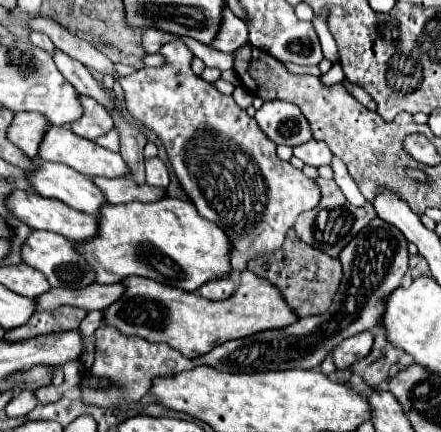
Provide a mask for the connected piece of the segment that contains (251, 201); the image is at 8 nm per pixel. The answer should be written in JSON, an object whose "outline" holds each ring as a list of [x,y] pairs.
{"outline":[[[174,40],[174,42],[170,42],[170,44],[164,44],[160,52],[162,52],[162,56],[166,58],[166,64],[164,64],[162,68],[142,68],[142,70],[138,70],[138,72],[134,72],[134,74],[130,74],[130,76],[116,78],[116,80],[120,82],[120,86],[122,86],[122,90],[124,90],[126,110],[130,112],[130,116],[132,116],[134,120],[138,120],[140,124],[144,124],[148,130],[154,130],[154,132],[158,134],[158,138],[164,142],[166,152],[168,152],[168,158],[170,158],[170,162],[172,162],[172,168],[174,168],[174,172],[176,172],[176,176],[178,176],[182,188],[184,188],[186,194],[192,198],[192,202],[196,204],[198,212],[200,212],[206,220],[216,222],[216,224],[230,236],[232,246],[234,246],[234,250],[232,250],[232,268],[238,270],[238,272],[242,272],[242,270],[246,270],[246,262],[248,262],[250,258],[254,258],[254,256],[258,256],[258,254],[262,254],[262,252],[278,250],[278,248],[282,246],[284,236],[286,236],[288,228],[294,226],[298,214],[302,214],[302,212],[312,210],[312,208],[318,206],[318,202],[320,202],[320,186],[316,186],[316,182],[314,182],[312,178],[304,176],[302,170],[296,170],[290,162],[284,162],[284,160],[280,160],[280,158],[276,156],[276,144],[274,144],[272,140],[268,140],[268,138],[264,136],[262,130],[258,130],[256,120],[250,118],[250,116],[246,114],[246,110],[242,110],[242,108],[234,102],[232,96],[220,94],[210,82],[198,78],[198,76],[192,72],[190,62],[192,62],[194,56],[192,56],[192,52],[188,50],[186,44],[182,44],[180,40]]]}

